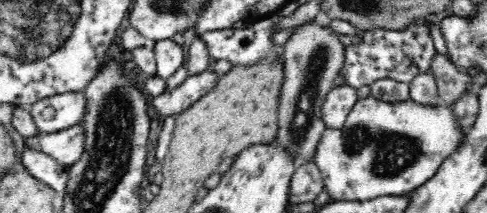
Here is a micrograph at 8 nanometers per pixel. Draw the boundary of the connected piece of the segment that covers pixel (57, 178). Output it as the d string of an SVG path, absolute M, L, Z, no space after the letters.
M24 149L20 162L32 174L32 177L54 190L64 192L69 177L68 168L65 165L59 164L43 152L32 149Z

